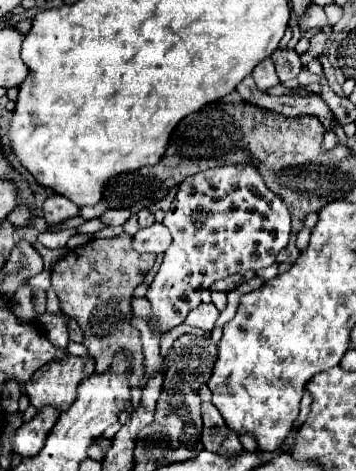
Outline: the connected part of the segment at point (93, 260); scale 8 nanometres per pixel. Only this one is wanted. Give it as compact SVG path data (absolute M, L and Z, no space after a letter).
M121 233L113 239L91 239L89 243L69 251L51 271L51 287L57 291L61 311L73 319L77 319L79 327L85 335L85 347L89 349L89 355L95 359L95 373L105 373L115 359L115 353L131 353L131 385L137 387L143 373L145 373L145 361L143 361L143 349L139 345L139 331L131 325L131 299L133 291L139 283L143 283L147 271L153 267L155 255L151 253L137 253L131 247L131 237L127 233Z

